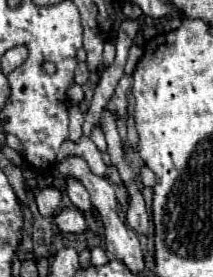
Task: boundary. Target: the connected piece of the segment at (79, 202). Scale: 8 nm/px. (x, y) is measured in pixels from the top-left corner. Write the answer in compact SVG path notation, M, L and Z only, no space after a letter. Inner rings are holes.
M66 177L66 195L70 197L70 201L82 209L82 211L92 211L92 203L88 197L88 191L84 189L84 185L76 179L76 177Z

